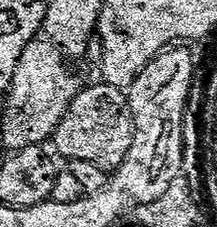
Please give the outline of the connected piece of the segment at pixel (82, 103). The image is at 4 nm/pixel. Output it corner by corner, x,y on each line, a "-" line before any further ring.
115,82
100,83
97,87
85,86
84,90
74,97
66,117
56,127
54,142
56,148
69,161
119,165
127,159
136,145
138,124
132,114
130,99

